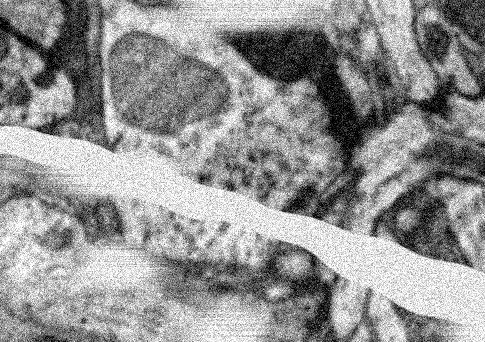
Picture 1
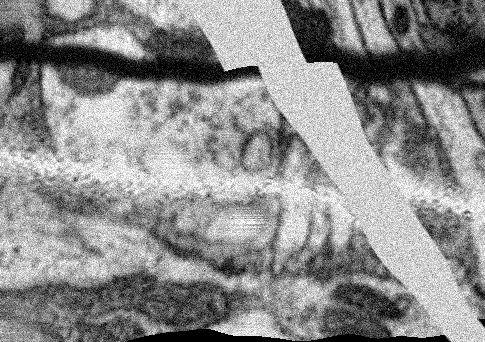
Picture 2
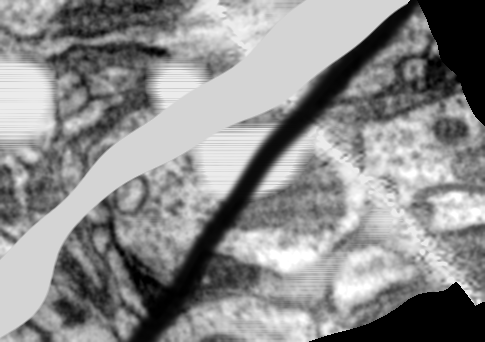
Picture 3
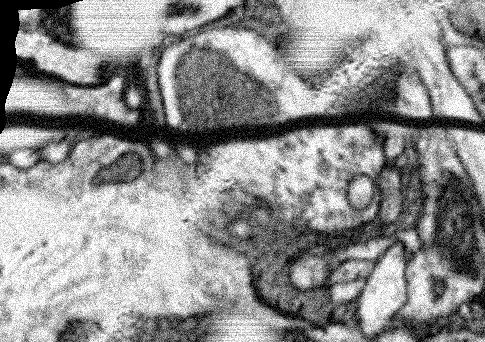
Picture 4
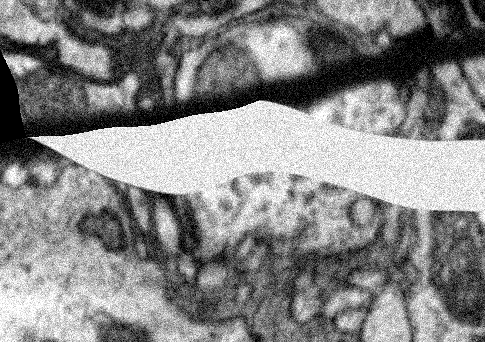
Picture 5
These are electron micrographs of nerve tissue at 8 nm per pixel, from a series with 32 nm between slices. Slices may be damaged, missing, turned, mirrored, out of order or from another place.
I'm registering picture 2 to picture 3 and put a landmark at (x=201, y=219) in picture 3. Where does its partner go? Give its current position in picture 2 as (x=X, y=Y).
(x=196, y=105)

